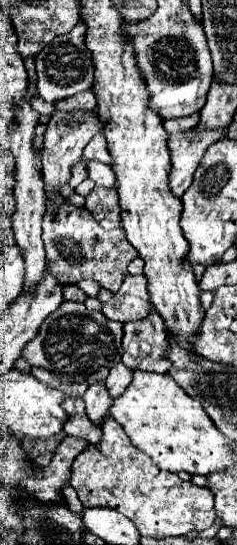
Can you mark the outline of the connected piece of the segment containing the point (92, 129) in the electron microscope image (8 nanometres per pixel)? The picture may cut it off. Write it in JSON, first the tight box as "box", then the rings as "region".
{"box":[38,110,104,204],"region":[[[76,110],[76,112],[54,112],[52,114],[52,118],[48,122],[48,128],[46,128],[46,134],[44,134],[44,144],[38,150],[40,160],[42,160],[44,192],[46,192],[46,198],[52,204],[62,204],[64,202],[64,196],[60,194],[60,188],[68,184],[68,180],[72,176],[72,164],[80,162],[86,144],[92,140],[94,134],[102,132],[102,126],[104,124],[90,112]]]}

